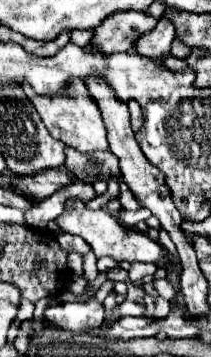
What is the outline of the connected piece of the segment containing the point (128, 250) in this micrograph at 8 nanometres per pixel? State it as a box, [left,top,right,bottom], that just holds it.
[56,201,168,265]

